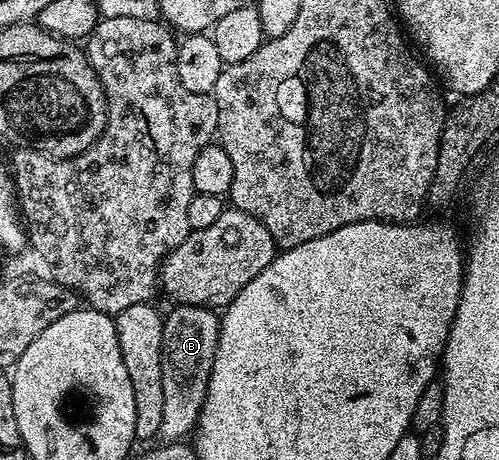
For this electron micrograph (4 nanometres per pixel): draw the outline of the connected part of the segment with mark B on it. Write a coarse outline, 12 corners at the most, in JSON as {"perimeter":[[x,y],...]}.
{"perimeter":[[177,303],[162,330],[162,426],[200,420],[220,316]]}

